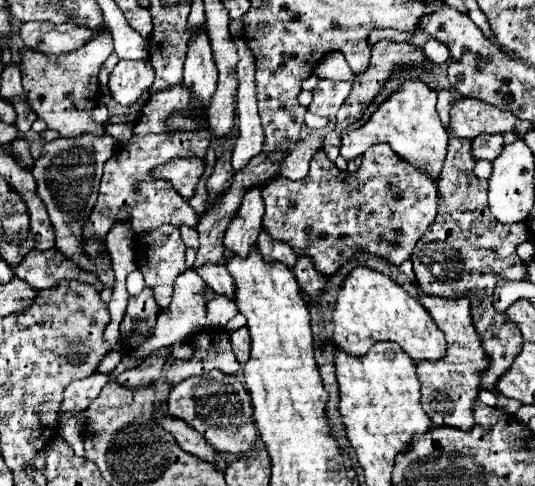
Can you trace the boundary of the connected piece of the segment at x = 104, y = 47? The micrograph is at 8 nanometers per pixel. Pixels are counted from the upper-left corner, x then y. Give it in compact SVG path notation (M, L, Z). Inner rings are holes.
M109 32L105 36L99 36L91 44L85 44L85 48L79 48L77 52L65 56L45 56L43 52L21 48L19 54L21 54L23 90L37 118L41 118L49 128L57 130L63 138L81 136L85 132L103 134L103 124L91 120L91 110L97 104L97 98L93 96L93 84L99 84L97 82L99 68L103 66L103 62L111 52L113 40Z

